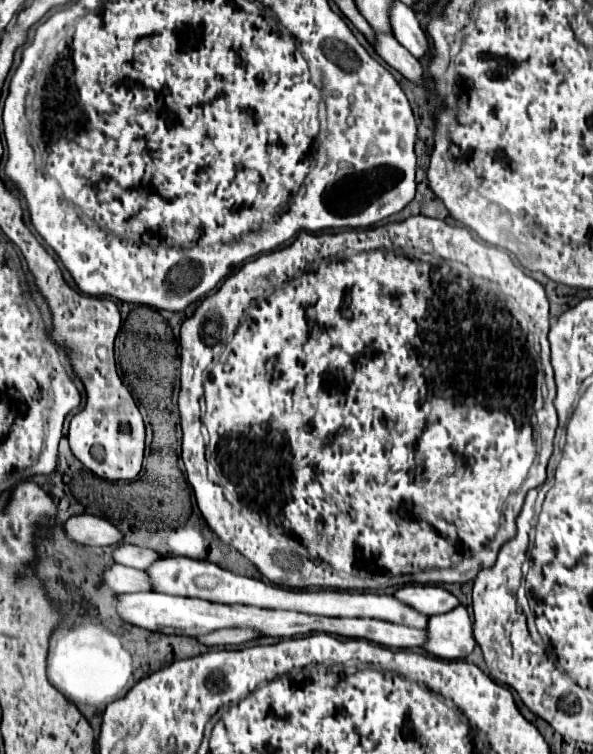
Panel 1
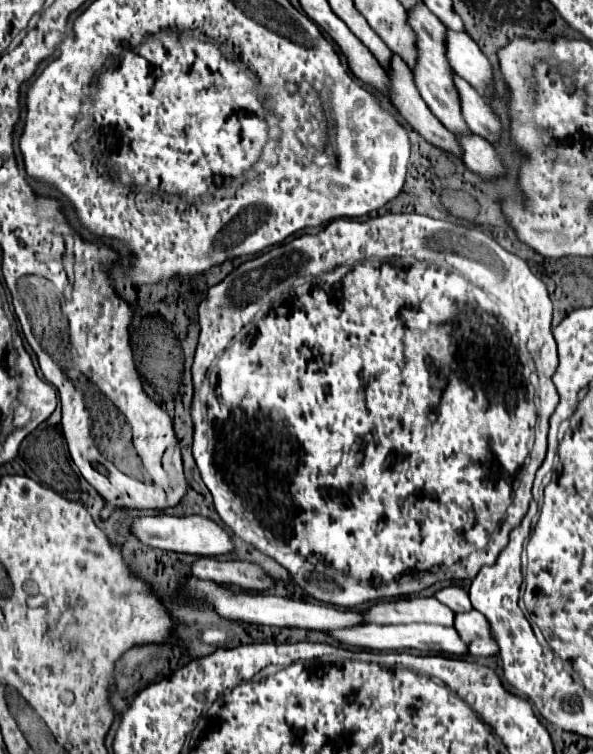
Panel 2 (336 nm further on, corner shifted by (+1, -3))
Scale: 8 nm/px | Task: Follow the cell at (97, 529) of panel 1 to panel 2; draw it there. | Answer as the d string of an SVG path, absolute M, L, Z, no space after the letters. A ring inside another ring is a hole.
M155 515L155 517L135 517L131 521L129 531L141 539L145 545L153 549L163 549L163 551L175 551L175 553L189 553L197 557L215 557L215 555L225 555L233 551L231 537L223 527L213 523L211 519L191 515L191 517L171 517L171 515Z

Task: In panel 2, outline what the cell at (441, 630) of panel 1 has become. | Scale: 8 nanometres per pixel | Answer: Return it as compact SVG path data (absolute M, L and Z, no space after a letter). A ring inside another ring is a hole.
M479 611L457 613L455 615L455 629L461 641L467 645L467 653L471 657L491 657L497 653L497 645L489 631L489 621L481 617Z

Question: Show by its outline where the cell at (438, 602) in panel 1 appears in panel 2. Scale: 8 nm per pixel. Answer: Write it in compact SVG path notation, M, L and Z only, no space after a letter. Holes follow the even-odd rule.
M445 587L441 591L435 593L435 599L441 601L443 605L447 605L453 613L463 613L463 611L471 611L471 601L469 601L469 593L461 587Z

